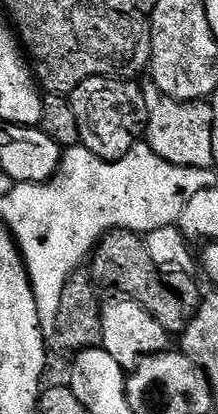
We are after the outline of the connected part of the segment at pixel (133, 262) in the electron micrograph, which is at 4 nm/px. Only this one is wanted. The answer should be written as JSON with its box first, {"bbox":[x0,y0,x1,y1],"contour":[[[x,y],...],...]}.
{"bbox":[89,230,201,335],"contour":[[[108,230],[99,240],[90,259],[89,273],[100,287],[116,290],[116,295],[141,304],[165,328],[168,335],[182,335],[184,328],[197,316],[201,301],[199,286],[190,273],[176,273],[175,290],[163,279],[164,271],[151,259],[146,241],[132,230]]]}

